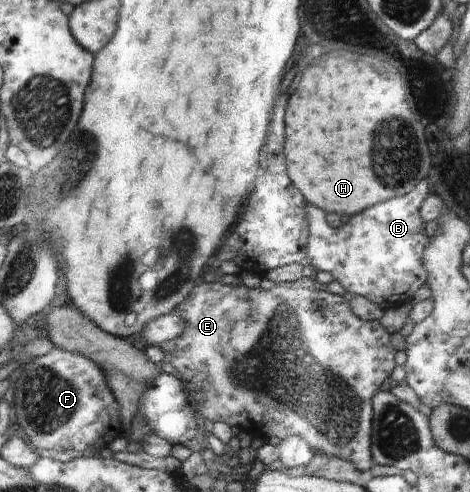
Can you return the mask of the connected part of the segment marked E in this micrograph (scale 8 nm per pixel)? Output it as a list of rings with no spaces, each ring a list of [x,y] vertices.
[[[215,276],[215,278],[207,278],[207,280],[204,280],[199,283],[199,286],[195,286],[195,288],[191,288],[191,292],[187,294],[187,298],[185,298],[185,302],[181,302],[173,312],[179,314],[183,320],[185,320],[185,330],[181,332],[181,336],[178,336],[175,338],[175,350],[172,351],[170,354],[168,354],[167,359],[171,362],[173,365],[173,368],[181,374],[181,382],[185,385],[189,384],[189,389],[185,388],[185,392],[187,390],[191,390],[193,392],[193,402],[195,402],[195,406],[197,406],[197,412],[195,413],[195,416],[201,415],[203,418],[206,418],[208,421],[211,422],[217,422],[217,420],[221,420],[221,422],[225,422],[225,424],[231,426],[231,427],[237,427],[237,428],[243,428],[243,430],[246,430],[250,433],[252,433],[254,436],[261,436],[268,440],[269,438],[287,438],[291,436],[299,436],[303,438],[303,440],[307,440],[315,450],[317,450],[317,453],[325,454],[327,456],[335,456],[337,458],[343,458],[343,460],[349,460],[353,466],[355,466],[356,470],[361,470],[365,473],[368,473],[370,470],[370,466],[373,466],[375,463],[373,460],[373,457],[371,456],[370,452],[370,427],[372,424],[372,418],[373,418],[373,409],[372,409],[372,398],[379,392],[380,387],[382,386],[383,382],[387,380],[391,376],[391,372],[393,372],[393,369],[396,366],[395,362],[395,348],[392,348],[391,345],[391,333],[388,332],[388,330],[385,330],[383,326],[381,326],[381,322],[378,320],[369,321],[369,320],[363,320],[363,318],[359,318],[359,316],[355,316],[355,313],[351,312],[351,308],[349,308],[349,302],[343,295],[337,295],[335,293],[330,293],[329,291],[315,291],[310,290],[307,288],[302,288],[301,286],[293,286],[293,284],[278,284],[276,285],[275,289],[269,289],[265,290],[261,287],[250,289],[249,287],[246,287],[245,285],[239,286],[239,285],[223,285],[220,283],[219,279]]]

